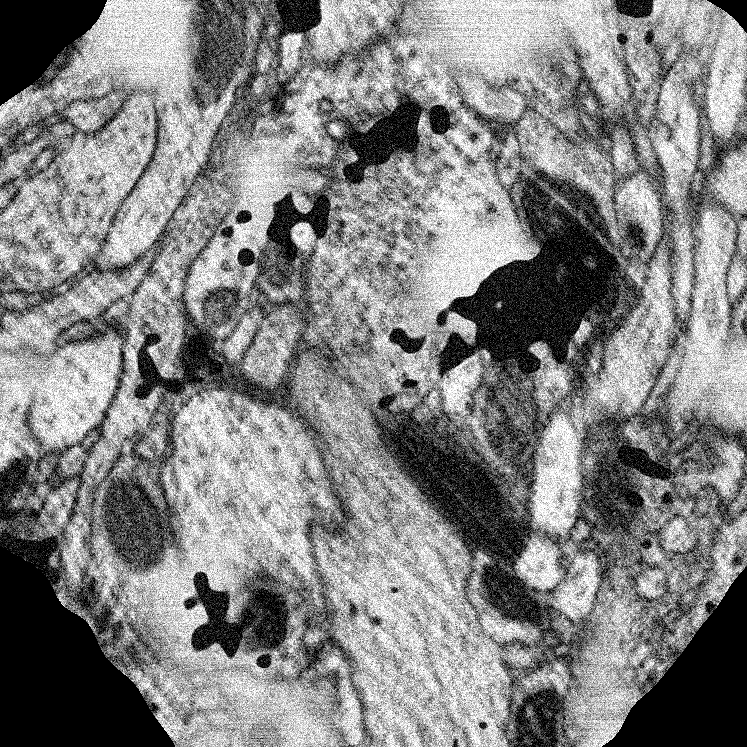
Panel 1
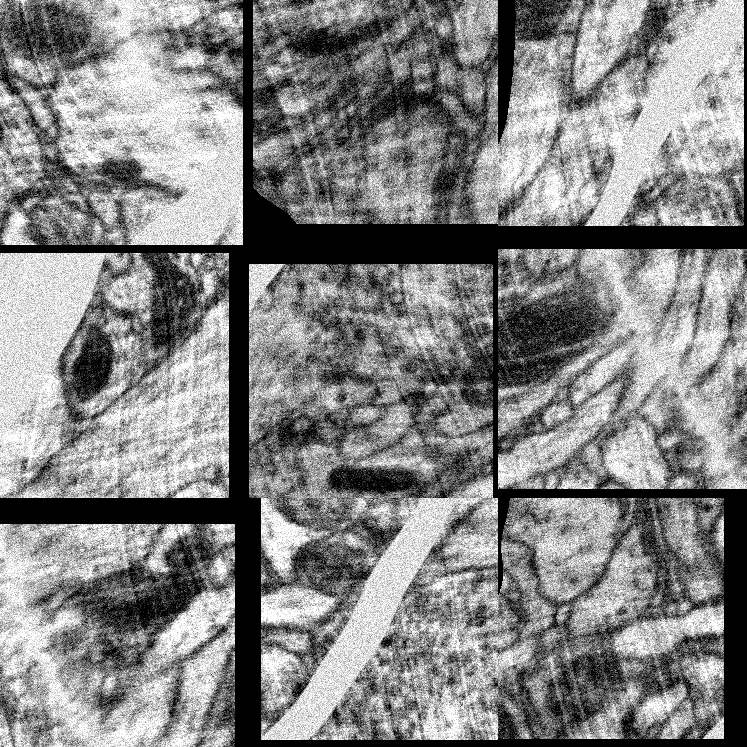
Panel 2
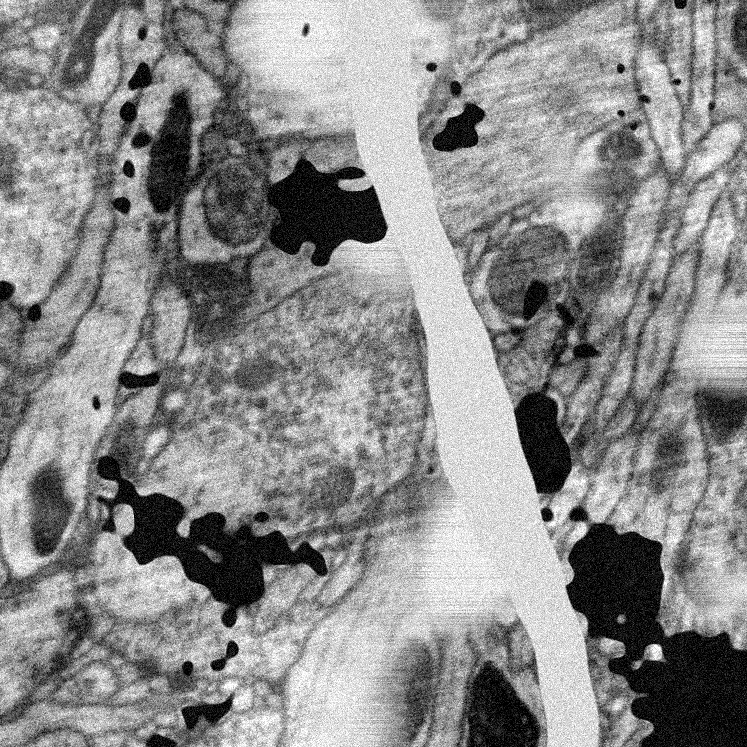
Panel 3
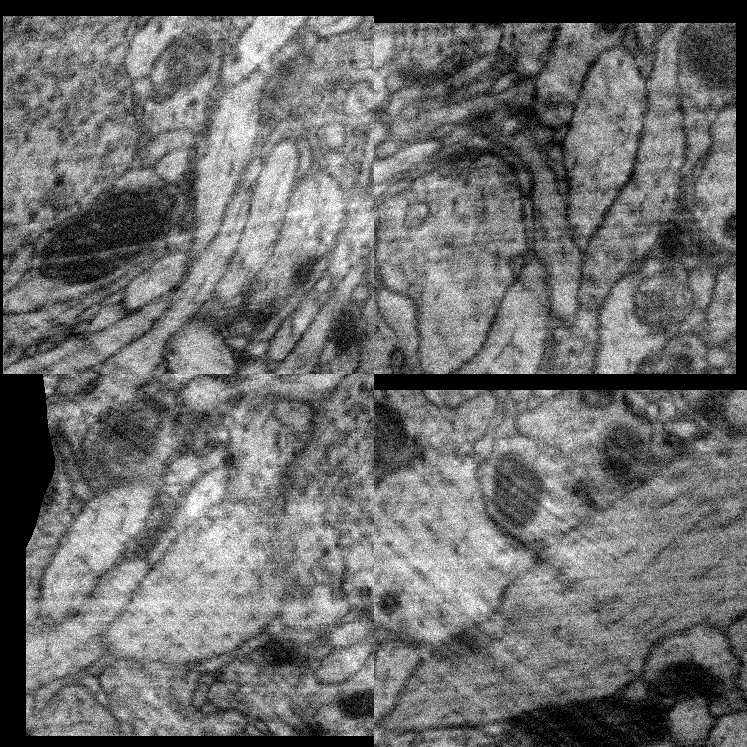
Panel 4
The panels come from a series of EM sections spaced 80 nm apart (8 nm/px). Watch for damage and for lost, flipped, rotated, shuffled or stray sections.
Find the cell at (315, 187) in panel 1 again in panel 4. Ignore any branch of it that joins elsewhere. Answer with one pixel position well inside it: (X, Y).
(299, 416)

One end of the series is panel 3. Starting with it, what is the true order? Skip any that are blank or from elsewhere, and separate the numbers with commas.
3, 2, 4, 1

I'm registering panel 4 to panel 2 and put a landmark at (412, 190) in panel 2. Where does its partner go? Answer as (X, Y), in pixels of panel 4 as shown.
(501, 217)

